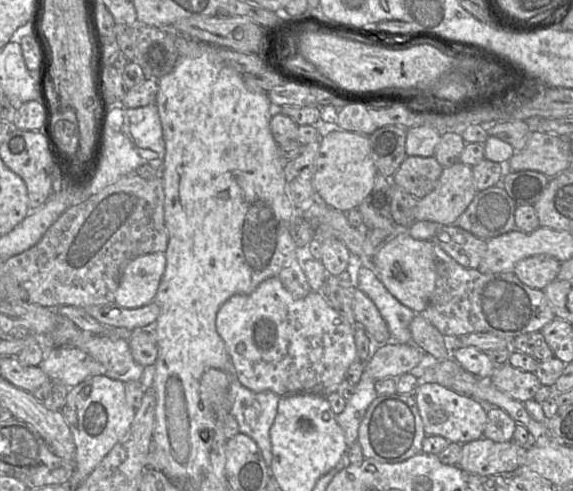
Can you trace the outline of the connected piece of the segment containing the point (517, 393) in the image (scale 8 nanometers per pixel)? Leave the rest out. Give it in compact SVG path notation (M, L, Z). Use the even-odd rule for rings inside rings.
M508 362L496 366L490 381L497 389L522 403L533 399L541 387L534 372L514 368Z

